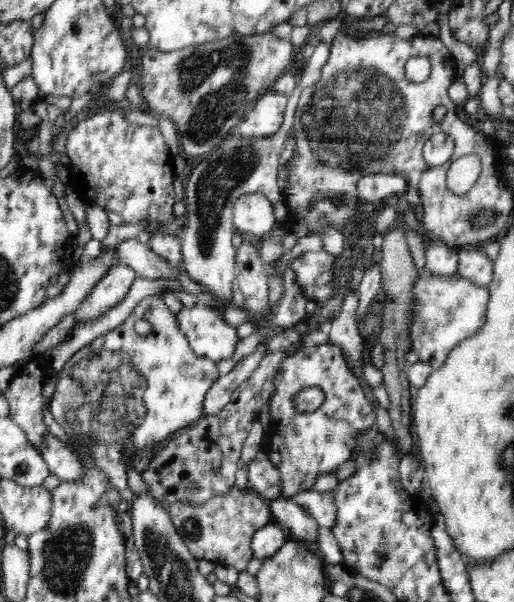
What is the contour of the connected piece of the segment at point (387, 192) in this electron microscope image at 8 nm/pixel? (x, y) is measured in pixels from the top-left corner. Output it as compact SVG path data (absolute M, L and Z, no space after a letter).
M370 173L358 182L358 196L360 200L377 204L383 198L398 193L405 195L406 201L414 207L421 202L418 189L410 187L407 180L399 175Z

